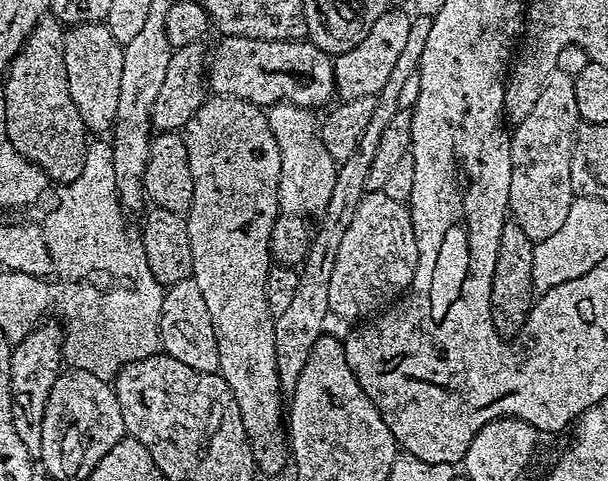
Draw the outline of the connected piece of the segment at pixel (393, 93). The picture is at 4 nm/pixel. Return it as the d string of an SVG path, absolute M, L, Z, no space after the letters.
M416 16L411 22L409 40L405 42L405 51L397 58L397 63L385 79L385 87L375 97L373 116L370 117L361 139L357 143L357 151L349 155L349 159L338 162L337 179L333 183L333 195L329 195L329 203L321 215L323 221L314 230L309 255L299 269L297 291L293 295L291 305L285 315L275 318L275 346L277 347L277 373L279 387L284 391L294 391L297 379L301 379L301 371L305 371L305 362L309 359L309 351L313 351L313 343L324 336L323 324L325 315L331 312L329 307L329 278L333 276L333 263L337 263L337 247L341 247L341 239L349 223L353 223L353 215L357 215L357 207L361 207L361 199L367 193L369 167L373 167L373 159L377 159L377 147L381 147L381 135L385 127L392 121L393 115L400 113L399 100L404 83L409 75L417 72L419 60L425 51L425 39L429 39L431 18Z

